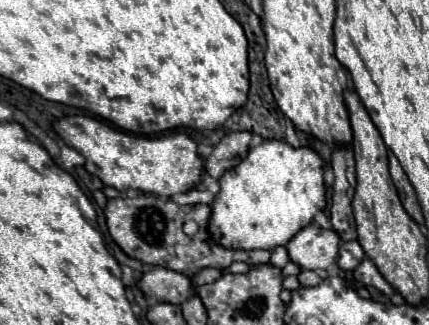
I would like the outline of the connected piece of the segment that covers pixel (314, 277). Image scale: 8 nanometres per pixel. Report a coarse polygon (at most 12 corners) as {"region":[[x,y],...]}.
{"region":[[301,271],[297,275],[301,287],[321,283],[322,278],[315,271]]}

